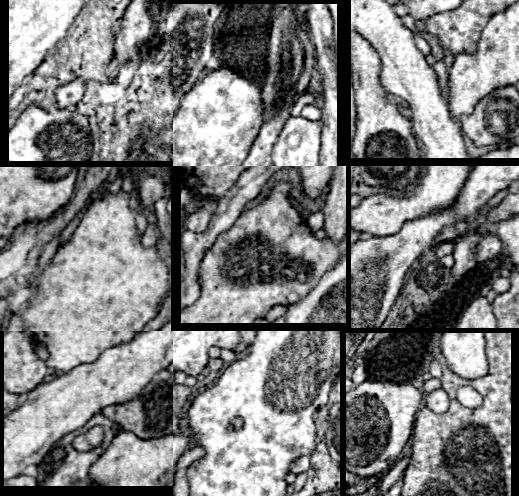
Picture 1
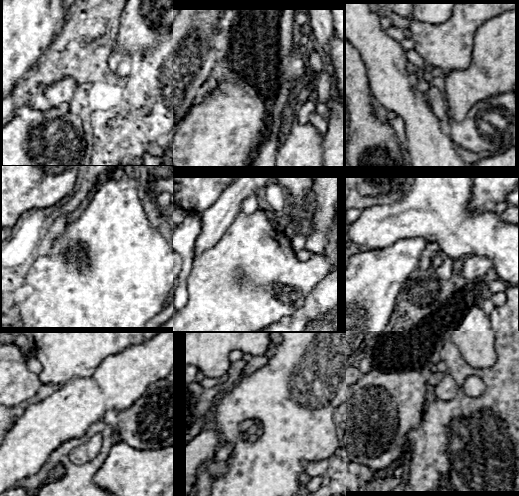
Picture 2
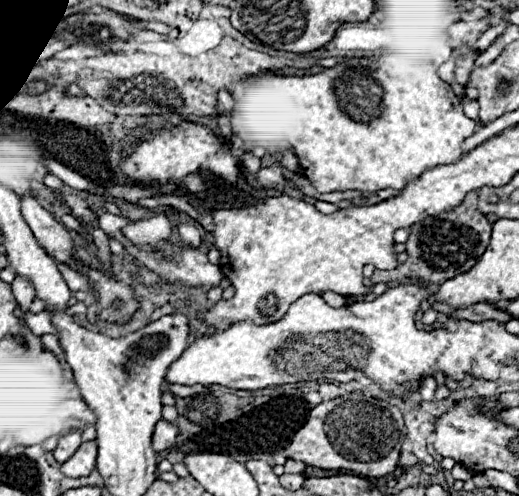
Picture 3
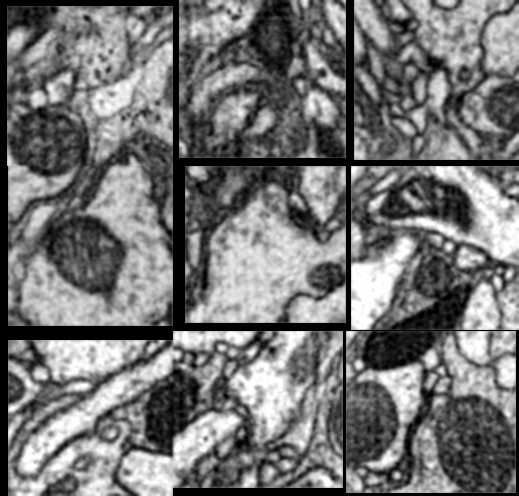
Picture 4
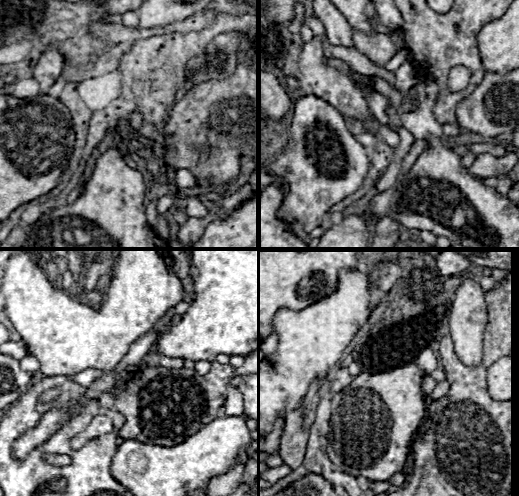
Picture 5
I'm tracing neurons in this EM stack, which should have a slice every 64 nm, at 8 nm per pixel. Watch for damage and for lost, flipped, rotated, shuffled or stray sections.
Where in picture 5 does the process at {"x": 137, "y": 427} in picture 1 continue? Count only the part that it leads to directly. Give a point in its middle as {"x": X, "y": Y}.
{"x": 164, "y": 406}

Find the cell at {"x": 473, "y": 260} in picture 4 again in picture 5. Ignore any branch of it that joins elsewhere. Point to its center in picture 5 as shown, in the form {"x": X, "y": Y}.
{"x": 449, "y": 263}

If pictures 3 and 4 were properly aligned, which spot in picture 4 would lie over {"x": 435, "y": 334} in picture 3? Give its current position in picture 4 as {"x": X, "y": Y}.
{"x": 244, "y": 435}

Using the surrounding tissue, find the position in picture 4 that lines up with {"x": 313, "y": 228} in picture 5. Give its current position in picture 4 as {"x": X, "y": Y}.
{"x": 323, "y": 222}

